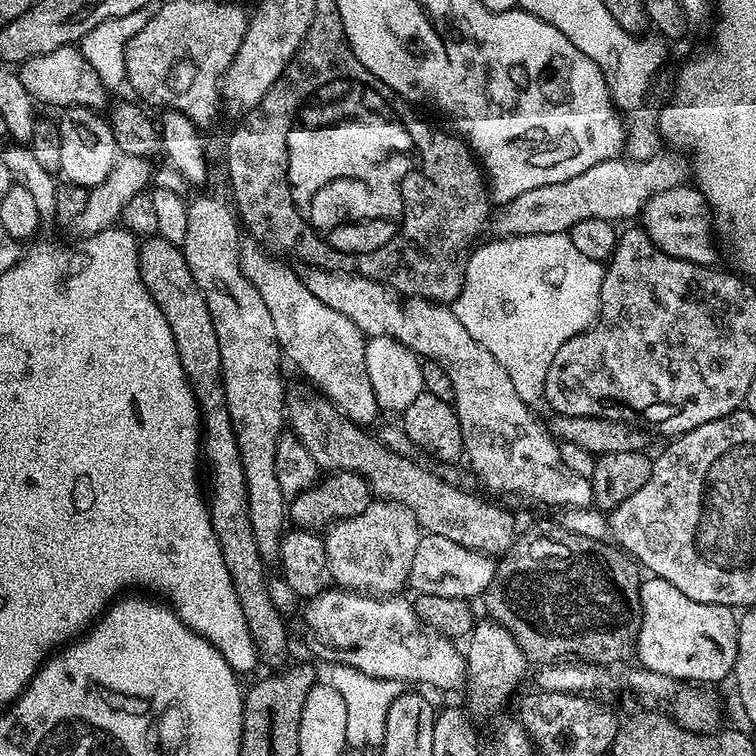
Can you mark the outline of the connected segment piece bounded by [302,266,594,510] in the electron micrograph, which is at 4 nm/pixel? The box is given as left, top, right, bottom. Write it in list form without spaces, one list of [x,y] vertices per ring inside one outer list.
[[[316,266],[305,267],[308,269],[302,272],[302,279],[318,302],[326,302],[330,310],[338,310],[338,314],[350,318],[361,332],[392,336],[417,356],[442,366],[442,370],[450,374],[450,383],[454,385],[452,404],[462,426],[464,456],[490,491],[525,496],[555,510],[593,507],[591,479],[574,474],[574,470],[566,466],[556,437],[546,424],[536,420],[529,404],[518,398],[510,374],[506,374],[490,350],[470,338],[470,330],[458,322],[451,307],[419,298],[403,300],[395,288],[371,280],[369,276],[312,267]]]

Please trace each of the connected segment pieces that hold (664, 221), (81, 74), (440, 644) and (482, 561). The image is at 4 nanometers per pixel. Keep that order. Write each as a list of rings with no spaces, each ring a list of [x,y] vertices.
[[[696,186],[664,190],[650,200],[642,213],[644,231],[663,252],[695,264],[711,265],[715,261],[712,260],[716,256],[716,244],[712,241],[712,220],[714,212],[703,192]]]
[[[75,45],[59,47],[50,54],[30,58],[26,63],[19,65],[18,71],[22,86],[26,87],[33,101],[37,103],[58,106],[60,110],[69,108],[100,110],[107,105],[107,88],[96,74],[96,70],[83,56],[81,49]]]
[[[325,590],[313,596],[303,605],[304,628],[316,647],[316,652],[324,660],[336,660],[337,665],[353,668],[367,676],[379,680],[395,680],[404,686],[429,684],[432,688],[456,688],[466,680],[466,656],[455,648],[449,637],[428,628],[419,618],[415,607],[404,598],[377,598],[351,590]]]
[[[424,534],[414,554],[414,566],[408,575],[408,584],[416,587],[415,591],[421,596],[468,600],[472,596],[479,597],[488,589],[496,576],[497,567],[497,561],[483,552],[475,552],[458,542],[450,542],[450,538]]]

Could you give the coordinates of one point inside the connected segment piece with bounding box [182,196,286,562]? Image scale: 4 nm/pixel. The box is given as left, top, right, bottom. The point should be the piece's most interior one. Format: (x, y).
(250, 354)

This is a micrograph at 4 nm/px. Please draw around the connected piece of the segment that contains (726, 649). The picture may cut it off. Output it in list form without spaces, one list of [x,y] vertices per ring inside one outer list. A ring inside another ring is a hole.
[[[649,575],[640,585],[642,622],[635,655],[651,672],[666,674],[671,680],[701,680],[712,684],[733,675],[738,654],[740,626],[733,609],[721,604],[703,604],[686,598],[678,586]]]

